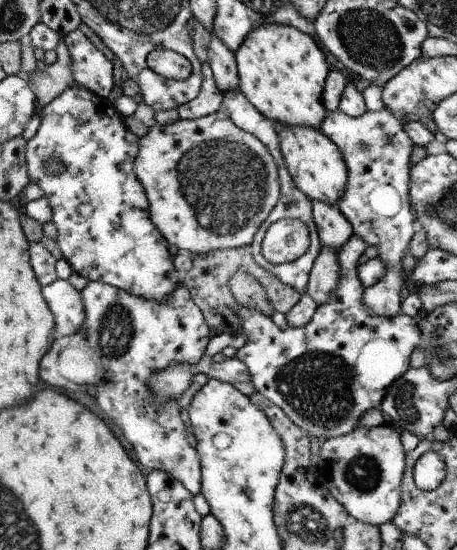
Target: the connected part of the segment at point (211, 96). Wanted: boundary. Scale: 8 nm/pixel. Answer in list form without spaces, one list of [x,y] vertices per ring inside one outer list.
[[[202,62],[203,88],[190,103],[177,109],[180,119],[197,119],[223,109],[223,96],[215,84],[215,79],[208,62]]]

